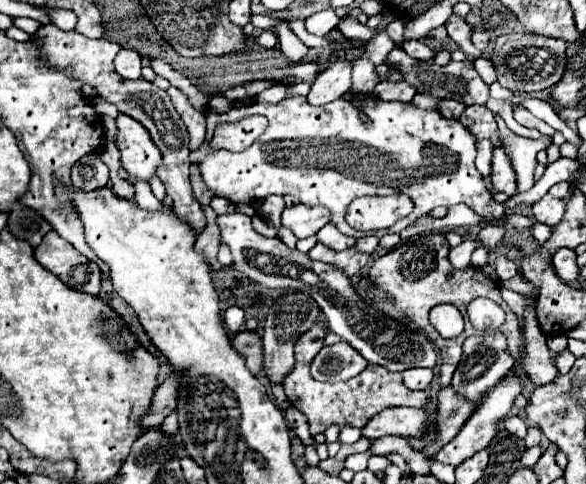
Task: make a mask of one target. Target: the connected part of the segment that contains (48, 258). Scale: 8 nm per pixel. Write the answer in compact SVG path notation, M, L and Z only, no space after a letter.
M49 231L41 245L35 249L35 259L53 275L57 275L71 289L99 295L101 271L99 267L85 259L75 247L69 247L55 231Z

